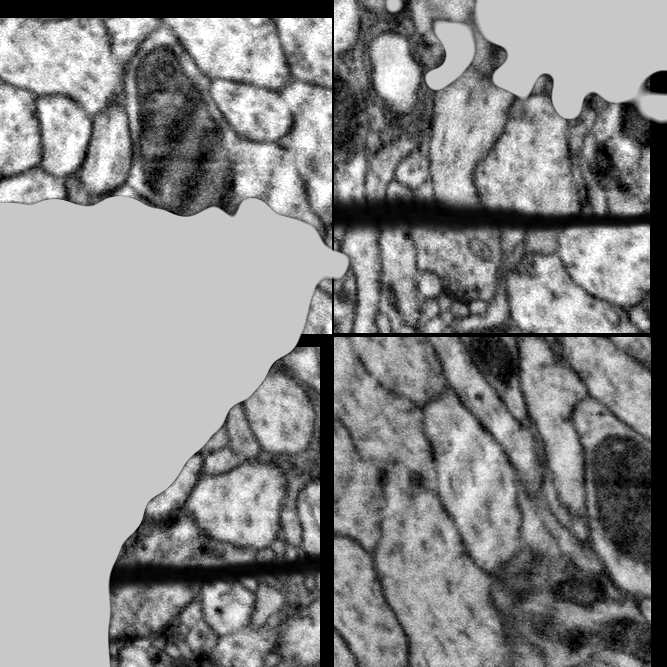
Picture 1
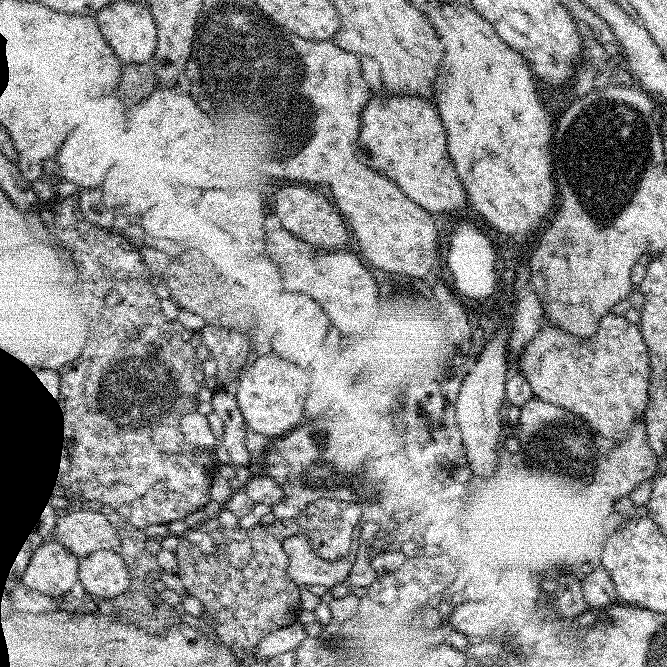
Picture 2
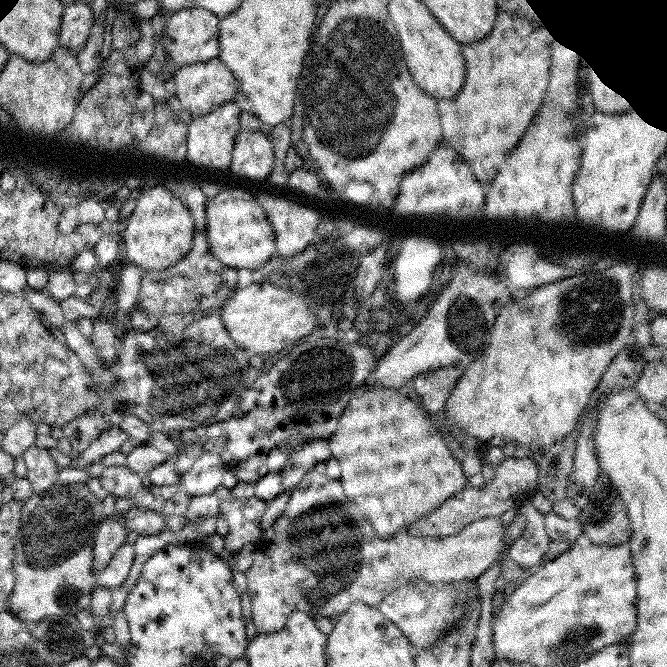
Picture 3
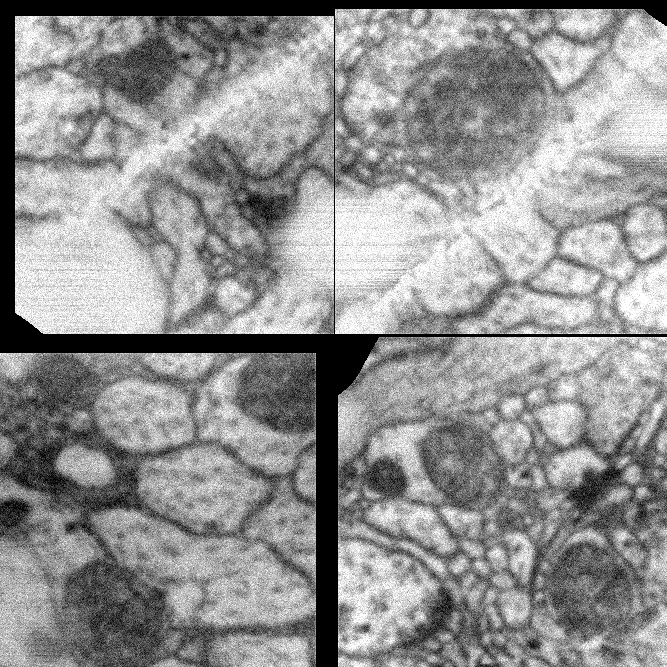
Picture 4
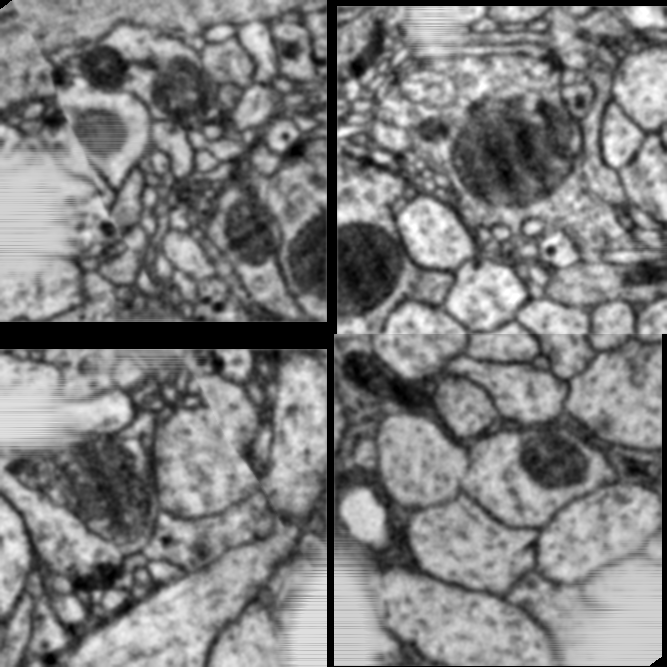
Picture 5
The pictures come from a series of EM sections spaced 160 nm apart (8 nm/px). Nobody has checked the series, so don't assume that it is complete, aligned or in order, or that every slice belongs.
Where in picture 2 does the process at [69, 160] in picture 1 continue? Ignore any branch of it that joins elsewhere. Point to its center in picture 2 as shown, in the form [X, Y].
[130, 27]

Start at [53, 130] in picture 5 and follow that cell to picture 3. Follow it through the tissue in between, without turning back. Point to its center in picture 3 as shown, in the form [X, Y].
[118, 570]

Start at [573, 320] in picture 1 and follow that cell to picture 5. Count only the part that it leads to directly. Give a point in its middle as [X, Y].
[5, 288]

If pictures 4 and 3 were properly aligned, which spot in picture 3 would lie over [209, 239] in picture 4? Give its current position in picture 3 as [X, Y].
[516, 510]

